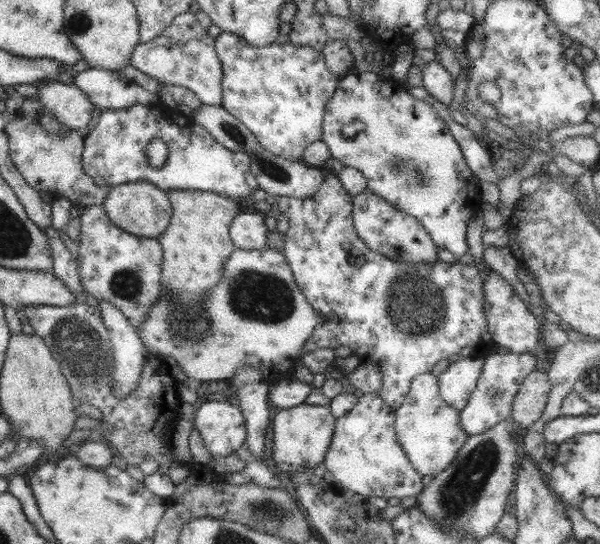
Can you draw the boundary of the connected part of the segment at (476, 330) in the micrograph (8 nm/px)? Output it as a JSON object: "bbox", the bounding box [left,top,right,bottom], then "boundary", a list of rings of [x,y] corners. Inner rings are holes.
{"bbox":[278,171,495,409],"boundary":[[[327,171],[323,175],[323,181],[316,193],[311,197],[294,199],[285,196],[278,196],[278,204],[281,213],[290,216],[292,220],[292,229],[287,233],[286,252],[288,262],[290,262],[298,284],[302,287],[302,294],[306,298],[306,302],[314,308],[316,316],[318,316],[319,323],[314,329],[314,342],[310,342],[310,352],[318,348],[333,348],[342,345],[349,346],[352,352],[356,353],[361,362],[370,362],[382,369],[382,386],[377,391],[378,396],[386,402],[390,408],[397,409],[406,398],[408,394],[412,379],[422,373],[431,373],[432,369],[440,360],[448,359],[452,354],[461,354],[461,358],[485,358],[488,353],[494,350],[495,342],[491,339],[491,334],[487,330],[487,318],[484,312],[484,276],[483,270],[475,265],[460,263],[445,263],[443,261],[436,262],[432,266],[422,266],[422,264],[412,264],[412,262],[403,262],[400,260],[392,260],[384,254],[370,250],[365,242],[358,236],[358,233],[353,226],[353,195],[345,189],[342,185],[341,179],[338,178],[333,171]]]}

